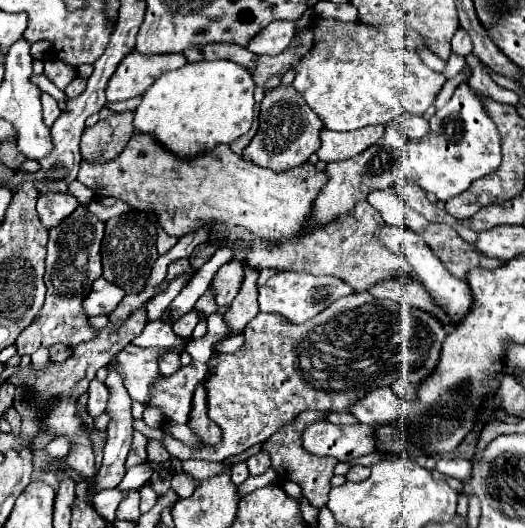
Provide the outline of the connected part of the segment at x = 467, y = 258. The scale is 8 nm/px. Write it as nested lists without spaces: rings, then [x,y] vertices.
[[[431,223],[425,231],[421,231],[427,245],[437,253],[437,257],[445,263],[445,267],[459,279],[465,279],[465,273],[473,267],[495,269],[501,261],[485,257],[473,249],[471,243],[465,243],[451,225]]]

